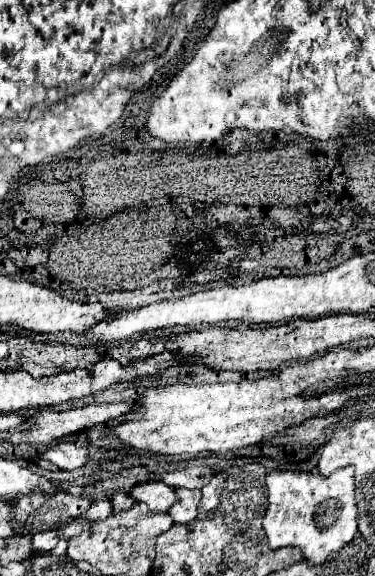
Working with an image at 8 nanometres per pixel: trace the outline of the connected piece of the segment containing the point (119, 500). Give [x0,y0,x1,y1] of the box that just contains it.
[111,490,135,510]

